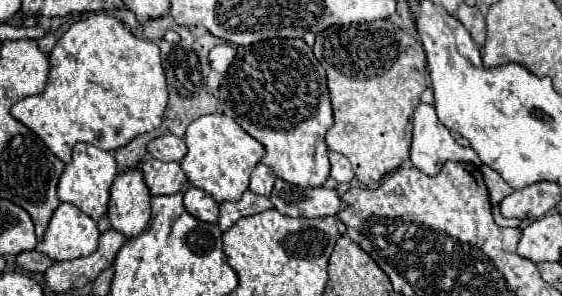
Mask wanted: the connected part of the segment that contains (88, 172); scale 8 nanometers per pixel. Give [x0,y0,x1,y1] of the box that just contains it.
[57,144,117,220]

